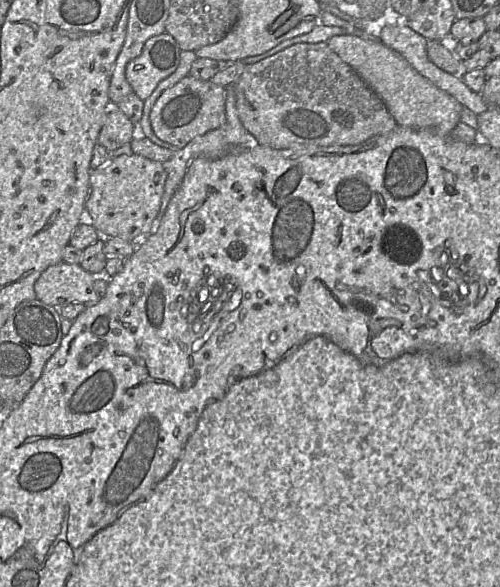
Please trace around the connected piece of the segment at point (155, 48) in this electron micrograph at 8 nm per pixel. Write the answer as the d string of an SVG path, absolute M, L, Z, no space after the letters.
M167 31L149 38L141 54L126 66L126 79L133 92L147 99L160 81L176 71L180 53L177 41Z

